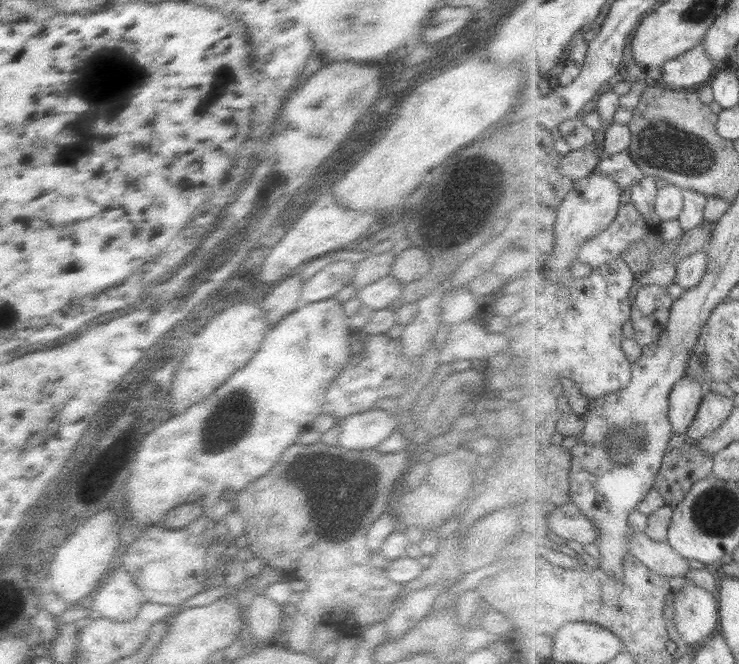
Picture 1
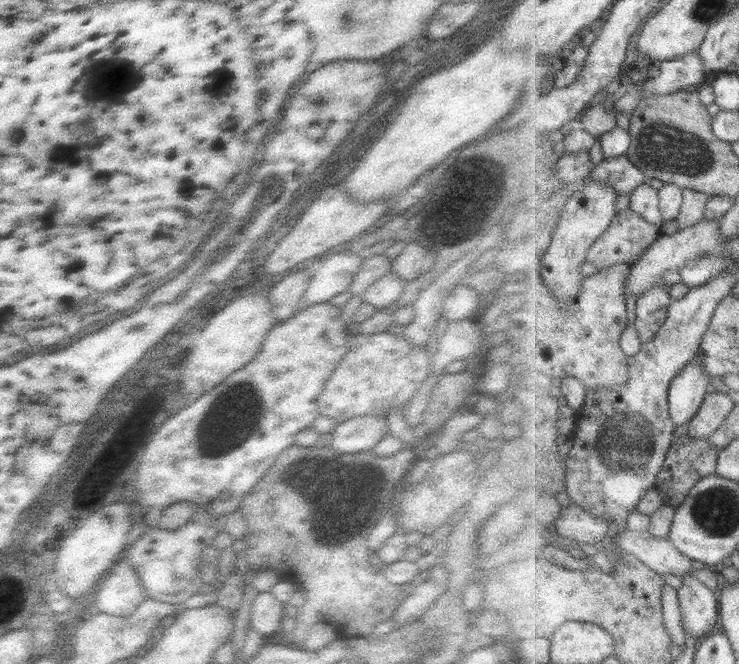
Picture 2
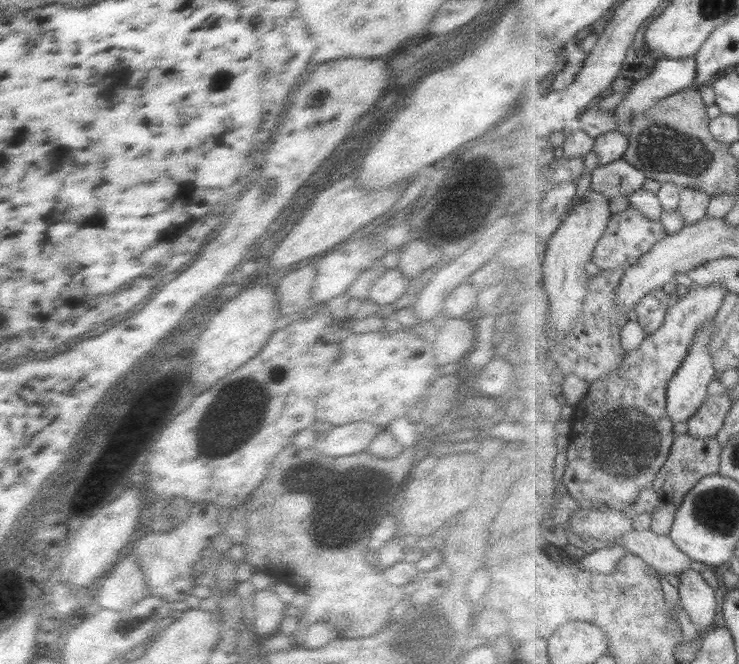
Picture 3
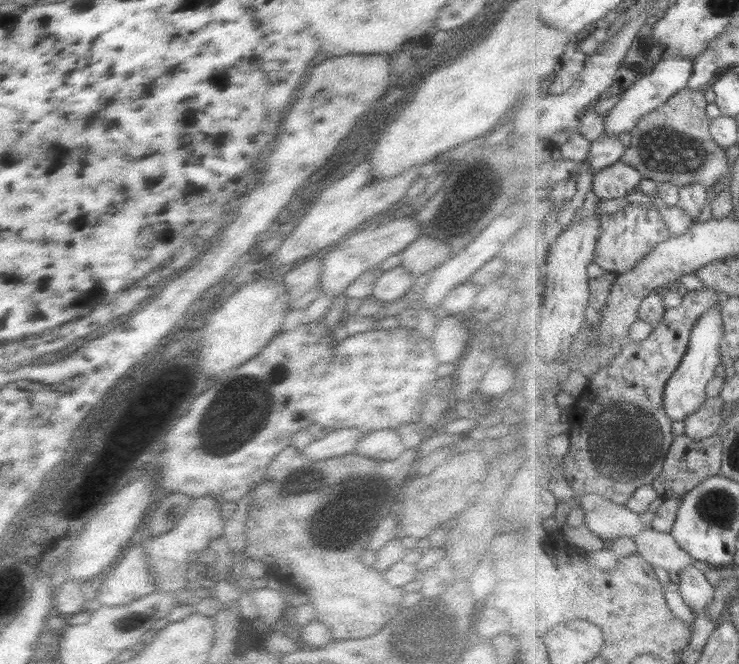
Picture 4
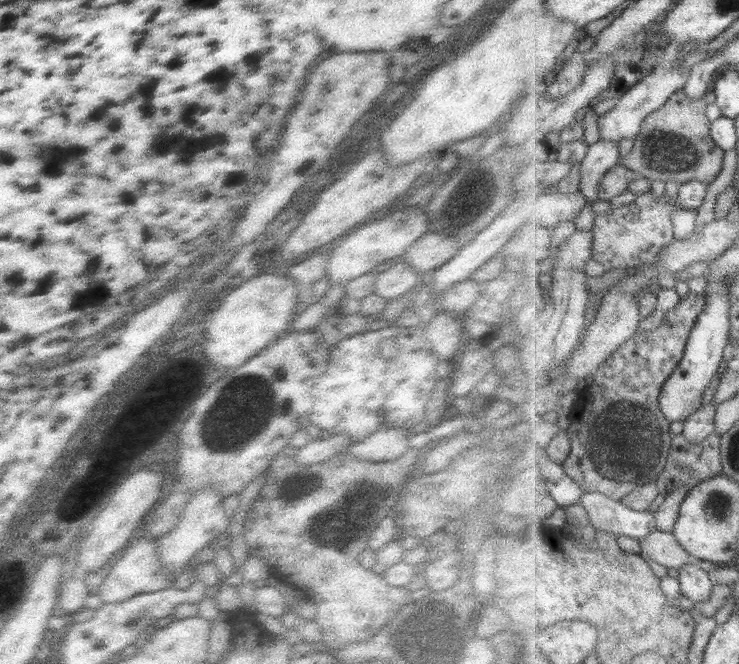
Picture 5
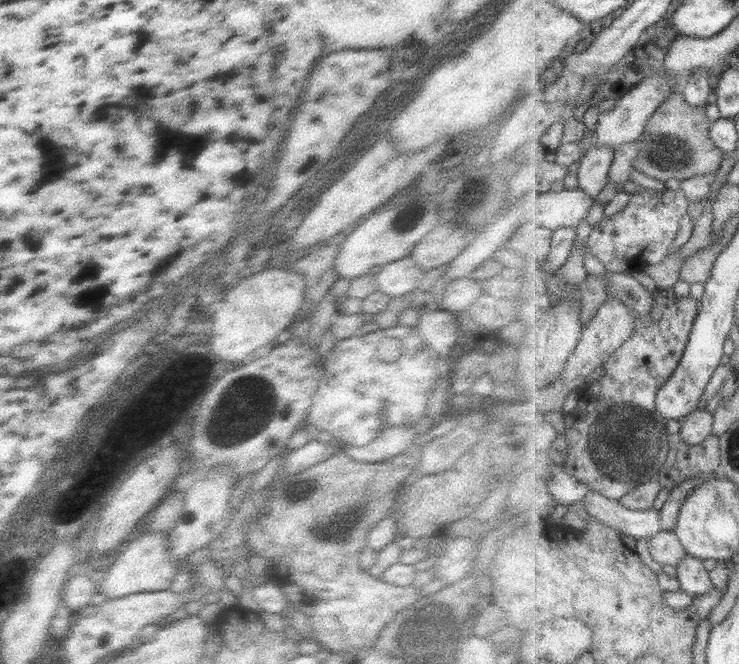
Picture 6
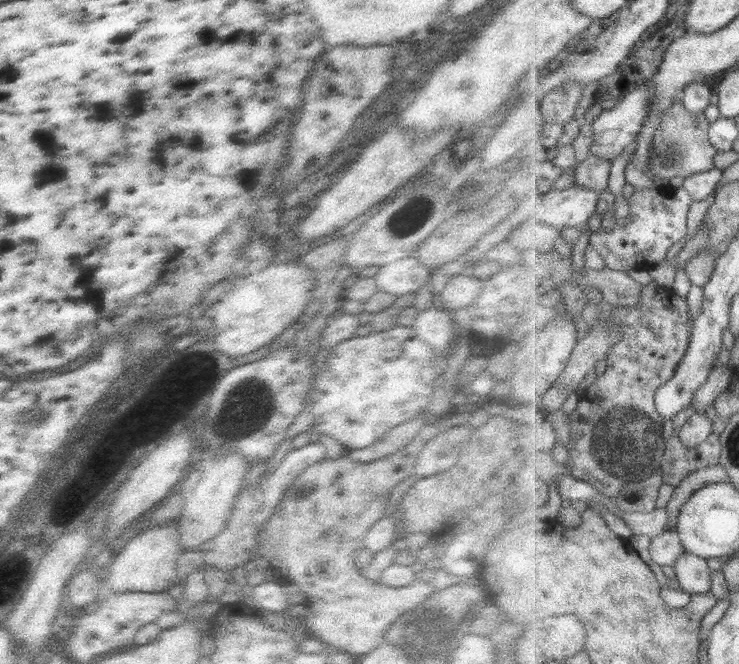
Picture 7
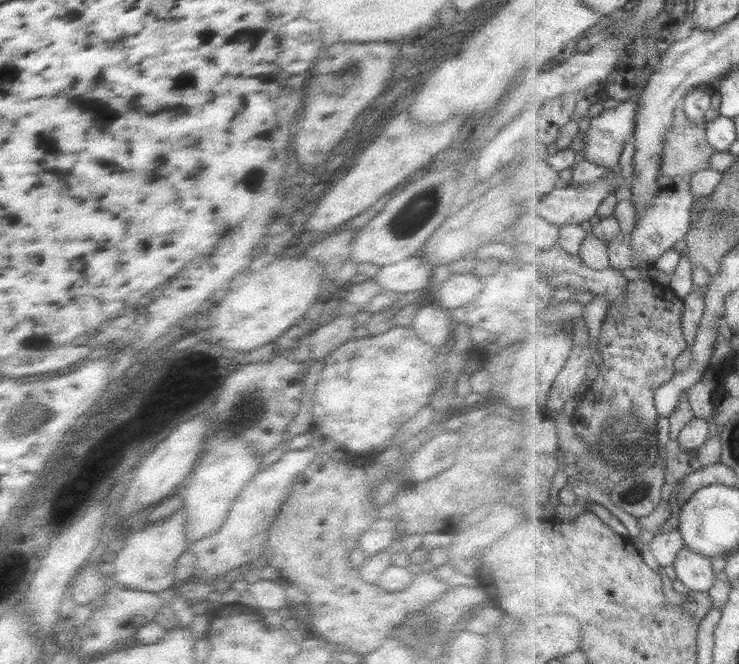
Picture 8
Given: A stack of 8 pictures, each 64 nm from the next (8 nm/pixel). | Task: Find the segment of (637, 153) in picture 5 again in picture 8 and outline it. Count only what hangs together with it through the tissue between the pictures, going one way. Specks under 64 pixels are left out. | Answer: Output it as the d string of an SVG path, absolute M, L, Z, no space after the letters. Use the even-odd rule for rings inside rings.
M682 106L678 108L674 125L664 142L662 178L665 181L711 168L717 150L709 143L707 134L707 121L693 121Z

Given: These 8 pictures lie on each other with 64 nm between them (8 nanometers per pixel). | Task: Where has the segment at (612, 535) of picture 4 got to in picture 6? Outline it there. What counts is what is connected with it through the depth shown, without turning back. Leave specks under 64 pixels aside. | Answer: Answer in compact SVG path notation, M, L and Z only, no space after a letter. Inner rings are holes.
M596 491L587 494L582 505L591 516L606 526L611 526L624 536L631 536L635 540L642 538L649 540L663 530L661 510L632 510L623 505L621 500L608 498Z

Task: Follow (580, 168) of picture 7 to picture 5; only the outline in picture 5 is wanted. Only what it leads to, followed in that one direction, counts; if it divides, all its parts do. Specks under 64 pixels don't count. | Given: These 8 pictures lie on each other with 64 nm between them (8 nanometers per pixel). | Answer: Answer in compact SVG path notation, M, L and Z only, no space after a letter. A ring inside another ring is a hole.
M602 140L590 147L587 157L581 163L582 192L587 196L589 203L574 220L574 226L582 230L593 229L597 215L594 213L594 204L600 200L599 188L604 175L621 162L622 150L616 142Z

